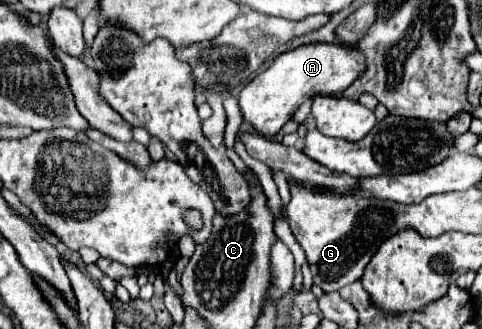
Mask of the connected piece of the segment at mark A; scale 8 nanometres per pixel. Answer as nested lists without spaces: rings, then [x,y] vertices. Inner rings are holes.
[[[314,43],[282,53],[264,73],[260,73],[242,89],[240,93],[242,121],[250,123],[258,133],[270,139],[278,135],[282,125],[306,99],[314,97],[316,93],[340,95],[344,87],[348,87],[356,79],[356,73],[360,73],[360,69],[364,69],[364,57],[360,57],[360,53],[352,49],[352,45]]]

